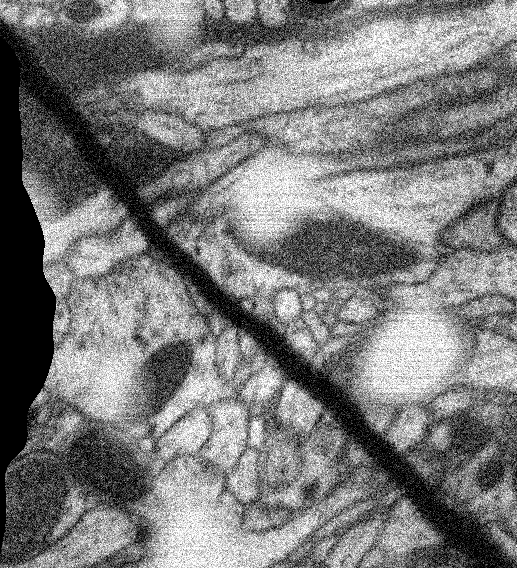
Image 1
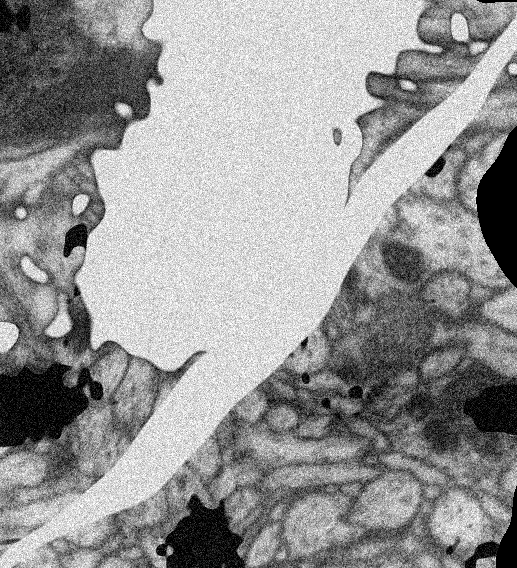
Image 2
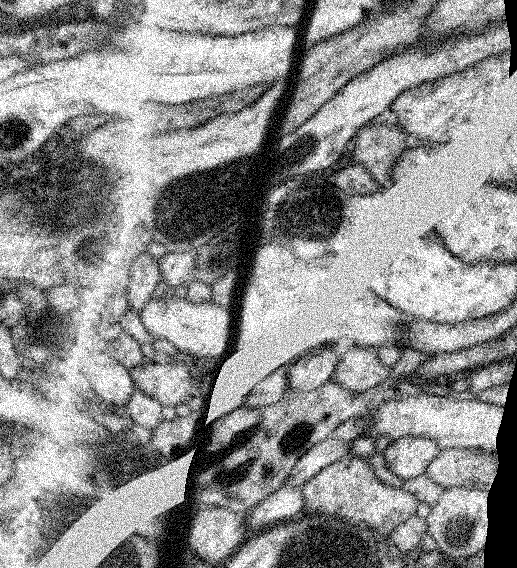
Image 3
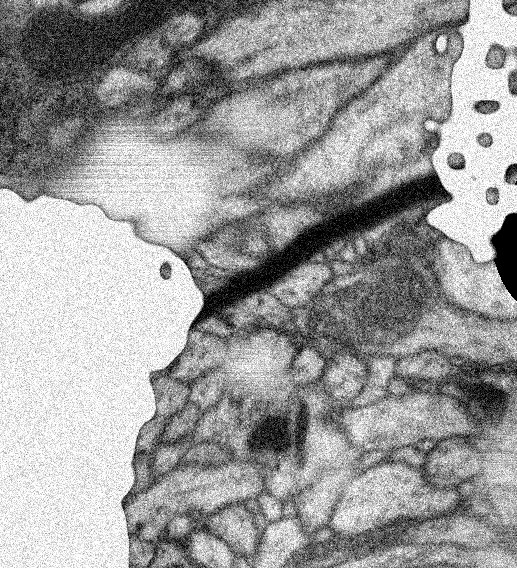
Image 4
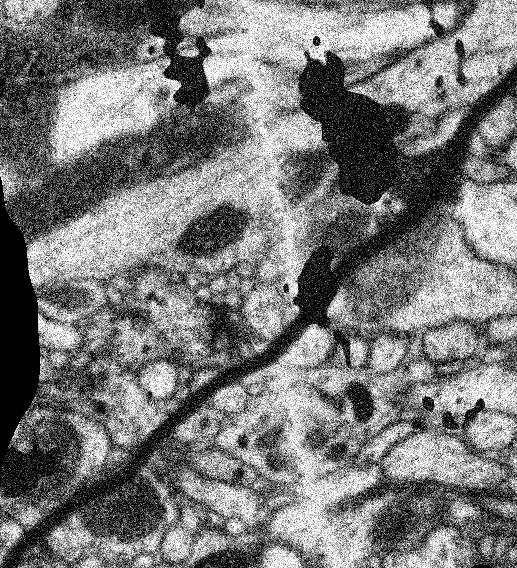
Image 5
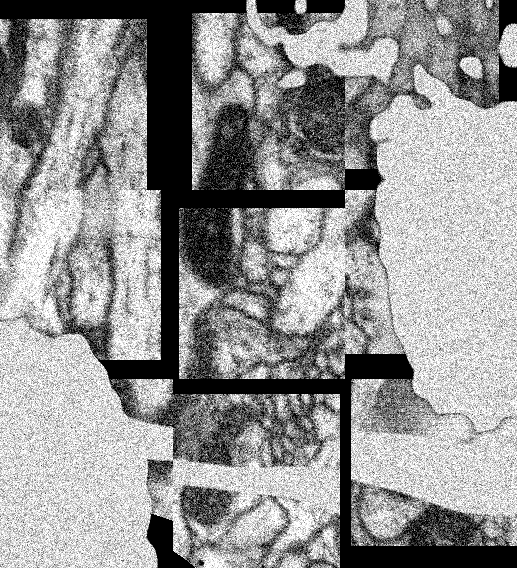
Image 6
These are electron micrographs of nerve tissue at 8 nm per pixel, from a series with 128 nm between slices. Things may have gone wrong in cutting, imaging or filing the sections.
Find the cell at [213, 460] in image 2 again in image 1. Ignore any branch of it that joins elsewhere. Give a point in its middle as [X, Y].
[245, 481]

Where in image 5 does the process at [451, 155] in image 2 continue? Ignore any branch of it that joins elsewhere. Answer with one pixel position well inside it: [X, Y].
[498, 119]

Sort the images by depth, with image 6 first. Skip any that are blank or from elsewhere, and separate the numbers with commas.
6, 3, 5, 4, 1, 2

